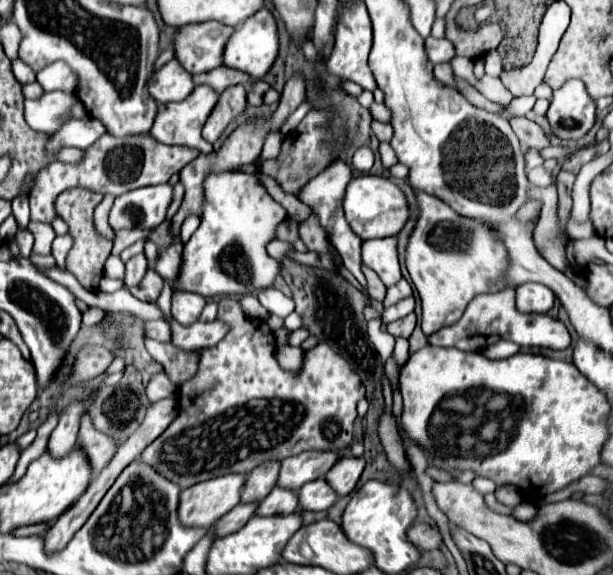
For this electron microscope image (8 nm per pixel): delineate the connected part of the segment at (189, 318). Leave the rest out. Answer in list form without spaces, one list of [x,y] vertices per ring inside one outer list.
[[[177,291],[173,295],[173,319],[181,325],[193,325],[199,321],[199,315],[205,307],[205,297],[195,295],[195,293],[183,293]]]

